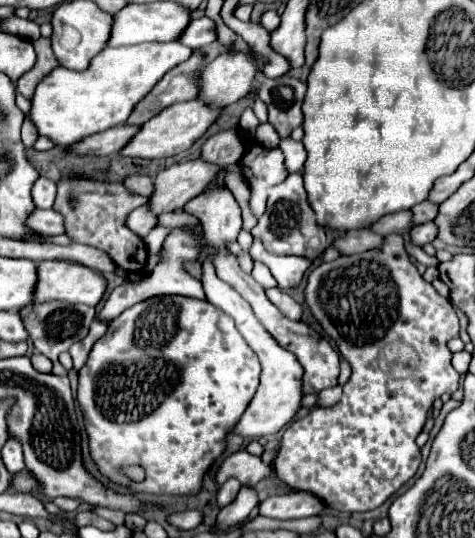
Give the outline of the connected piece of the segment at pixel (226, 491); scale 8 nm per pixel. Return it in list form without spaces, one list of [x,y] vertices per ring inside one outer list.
[[[228,478],[228,480],[220,486],[220,490],[218,490],[218,504],[220,504],[220,508],[226,506],[226,504],[230,504],[230,502],[236,498],[238,490],[240,490],[240,482],[238,482],[236,478]]]

